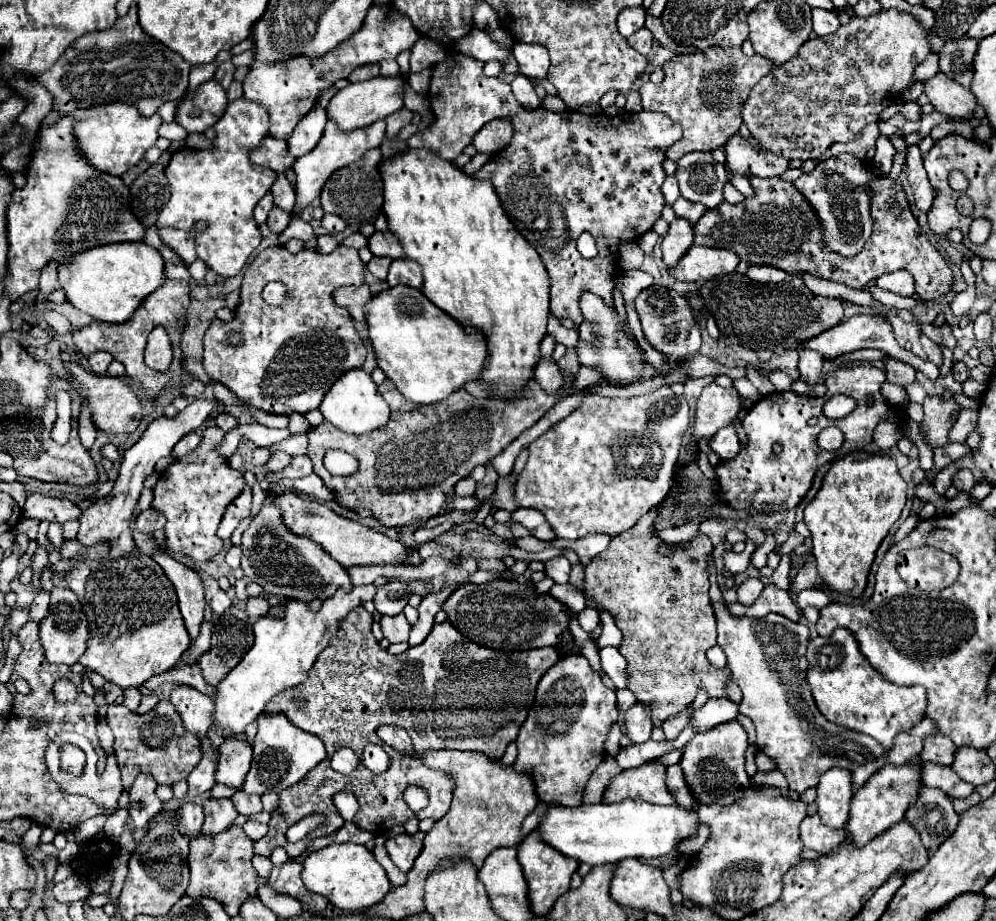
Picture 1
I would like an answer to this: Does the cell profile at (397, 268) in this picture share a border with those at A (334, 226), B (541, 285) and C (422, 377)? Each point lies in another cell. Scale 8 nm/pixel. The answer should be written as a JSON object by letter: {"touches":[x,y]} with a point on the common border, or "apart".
{"A":"apart","B":{"touches":[420,267]},"C":{"touches":[406,285]}}

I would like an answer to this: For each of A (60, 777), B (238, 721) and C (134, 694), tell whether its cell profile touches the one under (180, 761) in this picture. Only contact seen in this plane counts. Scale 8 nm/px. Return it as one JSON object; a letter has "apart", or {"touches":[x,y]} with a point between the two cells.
{"A":{"touches":[120,771]},"B":"apart","C":{"touches":[128,708]}}

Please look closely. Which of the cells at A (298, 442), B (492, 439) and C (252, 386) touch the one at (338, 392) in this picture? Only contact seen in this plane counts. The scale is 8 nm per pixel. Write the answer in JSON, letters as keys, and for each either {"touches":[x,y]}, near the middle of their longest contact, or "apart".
{"A":"apart","B":{"touches":[371,429]},"C":{"touches":[334,382]}}

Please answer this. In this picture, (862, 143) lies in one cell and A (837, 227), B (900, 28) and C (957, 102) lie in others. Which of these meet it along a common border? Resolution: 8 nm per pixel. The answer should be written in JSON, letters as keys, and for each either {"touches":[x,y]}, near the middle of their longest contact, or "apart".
{"A":{"touches":[852,155]},"B":{"touches":[851,139]},"C":"apart"}

